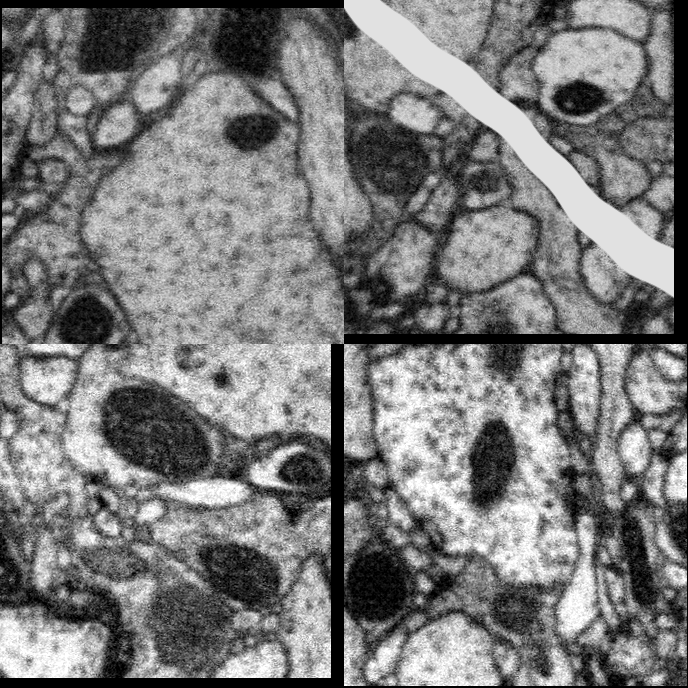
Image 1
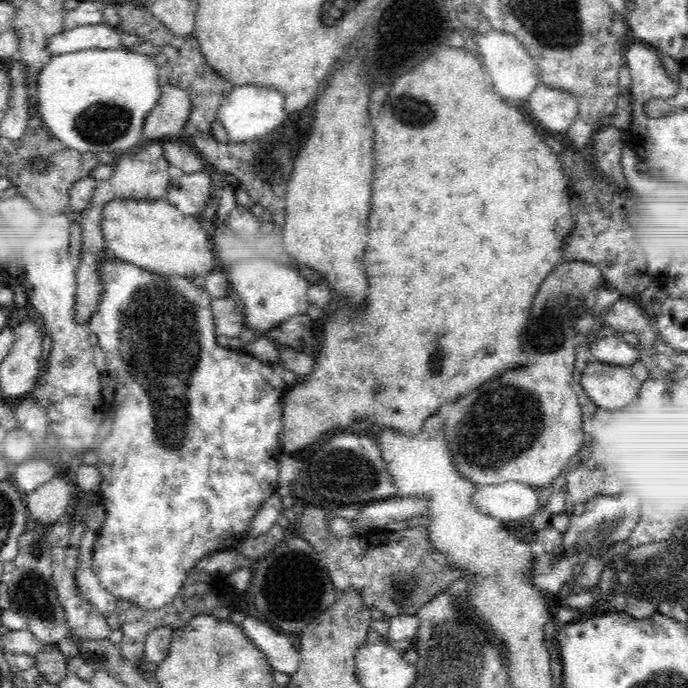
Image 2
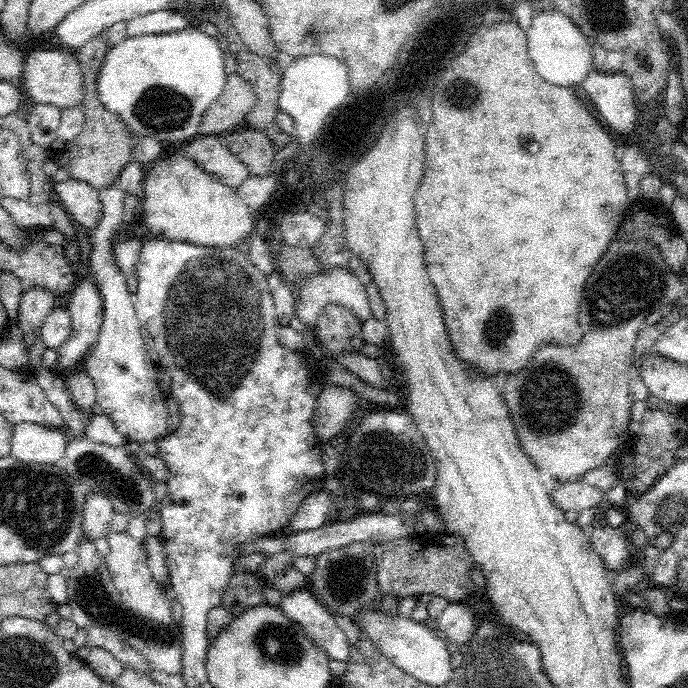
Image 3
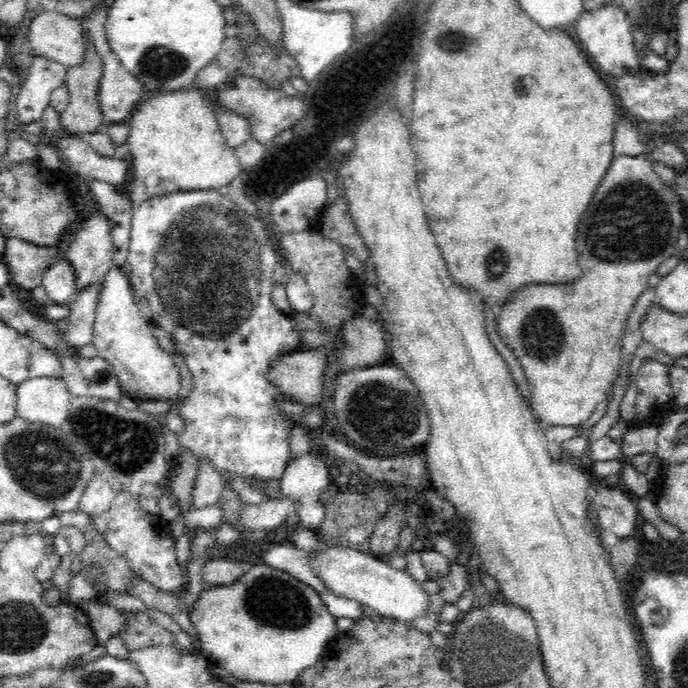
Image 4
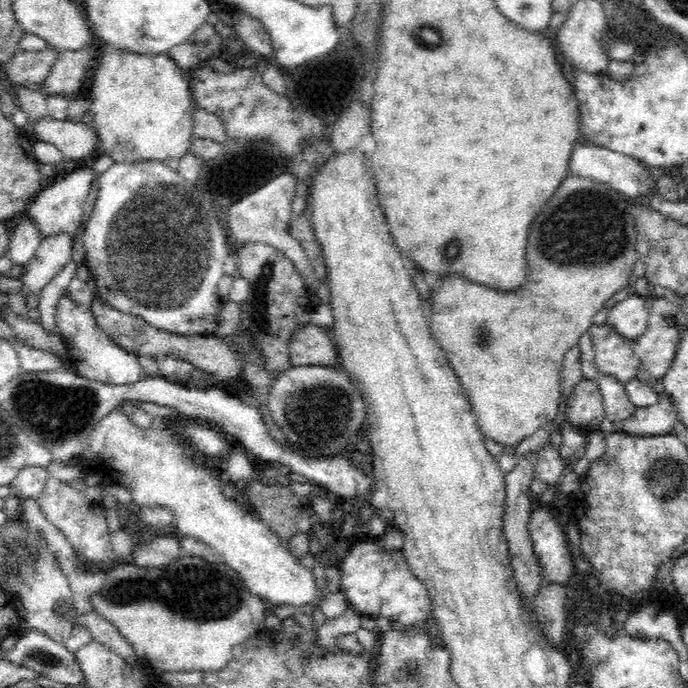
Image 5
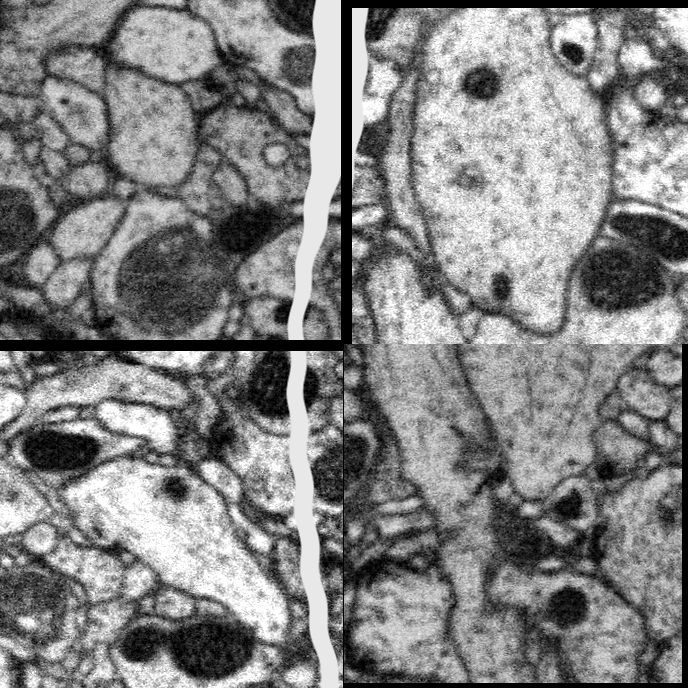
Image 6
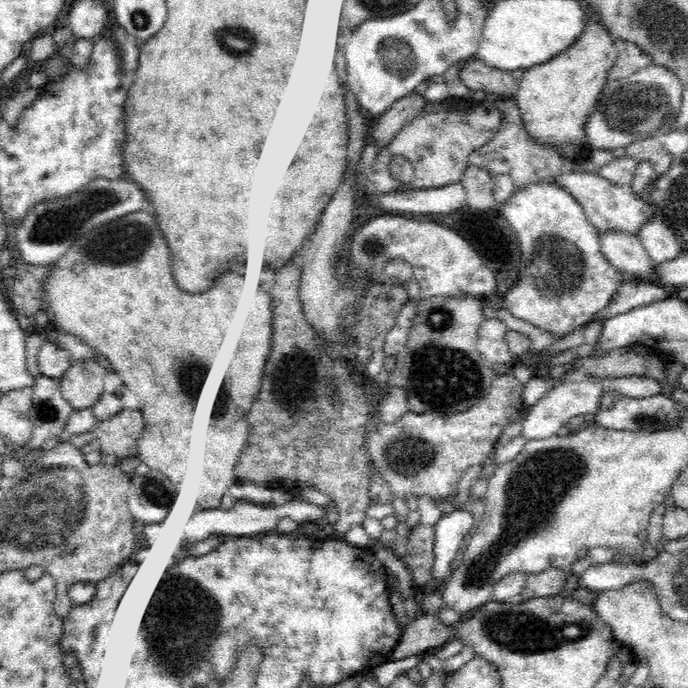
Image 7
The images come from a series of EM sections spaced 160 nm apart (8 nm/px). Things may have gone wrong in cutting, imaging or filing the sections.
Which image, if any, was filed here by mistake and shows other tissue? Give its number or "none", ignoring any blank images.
none

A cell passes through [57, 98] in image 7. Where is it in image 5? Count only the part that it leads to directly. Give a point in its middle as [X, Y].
[657, 116]

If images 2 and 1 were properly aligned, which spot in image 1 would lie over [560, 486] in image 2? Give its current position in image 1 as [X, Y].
[92, 479]

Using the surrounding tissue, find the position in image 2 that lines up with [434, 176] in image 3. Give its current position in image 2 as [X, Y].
[380, 185]

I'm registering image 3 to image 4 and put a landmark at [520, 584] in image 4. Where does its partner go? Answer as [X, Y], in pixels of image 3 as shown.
[520, 630]

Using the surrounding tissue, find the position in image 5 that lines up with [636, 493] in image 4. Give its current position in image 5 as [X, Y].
[568, 513]

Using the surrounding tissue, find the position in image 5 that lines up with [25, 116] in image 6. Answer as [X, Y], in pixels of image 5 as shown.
[17, 74]

